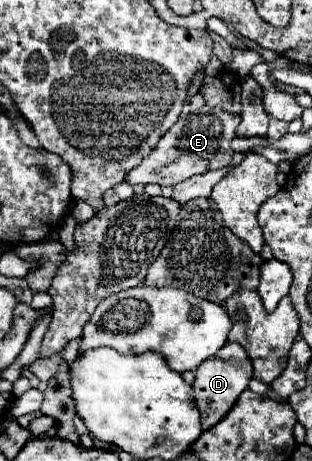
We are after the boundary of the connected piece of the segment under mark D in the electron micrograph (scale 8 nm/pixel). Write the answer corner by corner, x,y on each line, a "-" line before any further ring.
226,343
220,351
218,357
206,359
198,369
196,369
196,381
194,381
194,399
202,415
202,429
210,429
216,425
226,411
234,405
238,395
248,387
248,381
252,379
252,361
248,353
242,349
238,343

